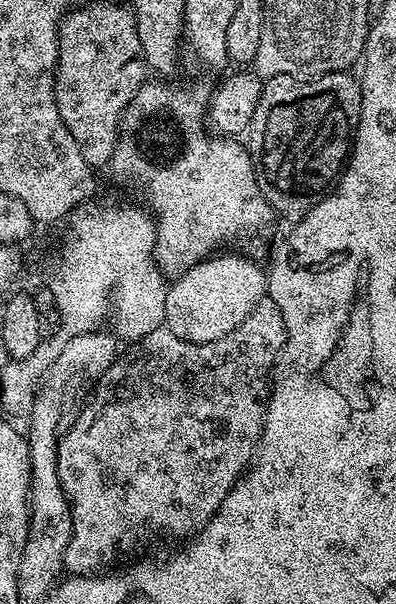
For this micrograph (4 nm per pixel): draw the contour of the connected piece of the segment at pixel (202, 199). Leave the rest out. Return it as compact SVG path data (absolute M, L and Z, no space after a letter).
M152 81L142 83L141 88L135 93L135 97L131 97L131 101L127 105L125 112L121 114L121 128L117 130L117 144L113 150L111 161L107 165L107 171L110 171L123 186L134 187L134 189L145 198L145 202L143 202L144 206L151 212L157 225L157 244L153 250L157 267L167 277L178 277L214 253L228 248L225 247L228 243L245 243L248 239L255 238L272 219L275 219L275 212L273 208L269 206L269 202L265 200L263 193L259 189L259 181L255 177L255 169L253 168L251 157L249 156L248 146L233 137L214 137L207 130L206 92L204 95L203 92L192 91L189 87L168 87L168 85L165 84L168 82L157 82L161 83L152 83Z

